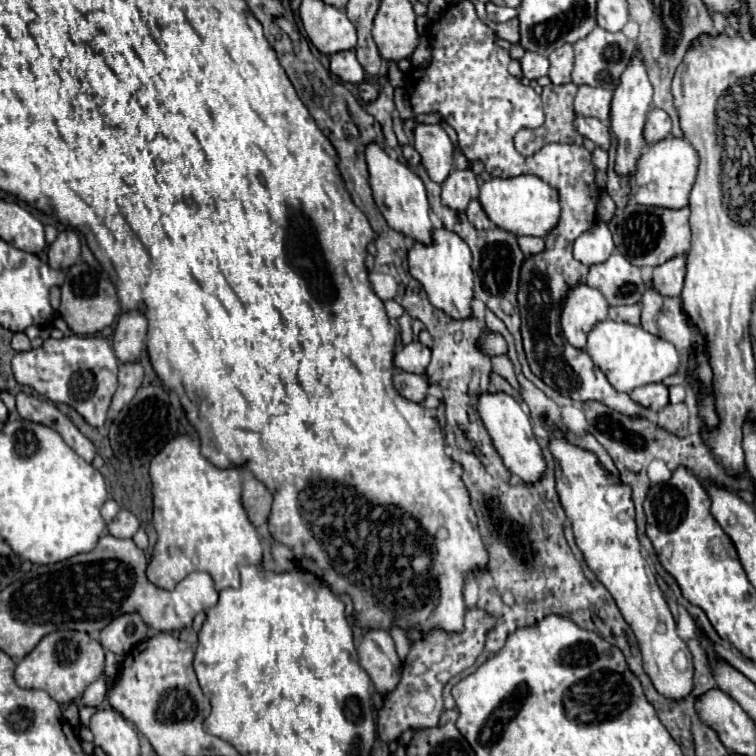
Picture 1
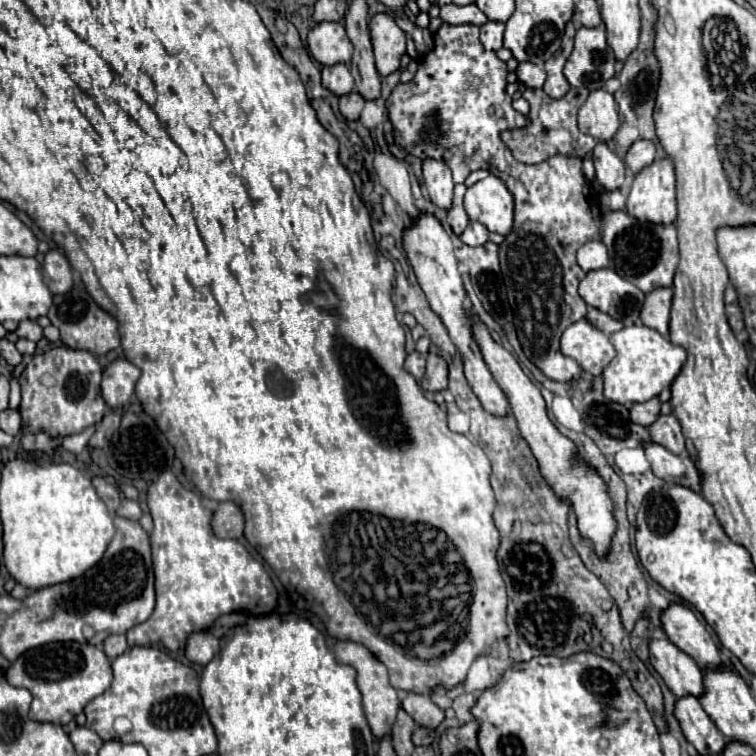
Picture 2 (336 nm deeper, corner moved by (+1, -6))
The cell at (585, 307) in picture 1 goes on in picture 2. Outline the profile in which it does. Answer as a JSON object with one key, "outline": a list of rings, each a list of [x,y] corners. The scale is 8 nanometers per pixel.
{"outline":[[[585,318],[571,324],[563,332],[561,352],[577,360],[577,364],[593,376],[599,376],[615,358],[615,348],[609,342],[609,336],[601,330],[595,330],[595,326],[591,326]]]}

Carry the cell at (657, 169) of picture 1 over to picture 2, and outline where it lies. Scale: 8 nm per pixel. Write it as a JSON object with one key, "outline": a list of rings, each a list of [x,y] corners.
{"outline":[[[669,158],[655,160],[635,176],[627,196],[627,214],[655,224],[675,222],[675,170]]]}

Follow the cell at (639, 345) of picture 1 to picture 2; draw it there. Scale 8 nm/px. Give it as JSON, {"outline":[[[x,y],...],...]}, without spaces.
{"outline":[[[625,326],[623,330],[611,334],[609,340],[617,350],[617,356],[603,370],[605,398],[611,402],[635,404],[659,396],[661,390],[671,386],[687,360],[687,352],[681,346],[671,344],[657,330],[651,330],[647,326]]]}

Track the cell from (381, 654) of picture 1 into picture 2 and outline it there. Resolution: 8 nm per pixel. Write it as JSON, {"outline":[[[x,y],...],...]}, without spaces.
{"outline":[[[335,642],[333,654],[335,654],[335,660],[339,664],[347,664],[347,666],[355,668],[355,672],[357,672],[357,688],[363,694],[363,710],[365,710],[369,728],[373,732],[373,738],[375,740],[385,738],[391,732],[391,726],[395,722],[395,714],[399,710],[397,690],[389,684],[387,668],[363,644],[357,644],[357,642]]]}

